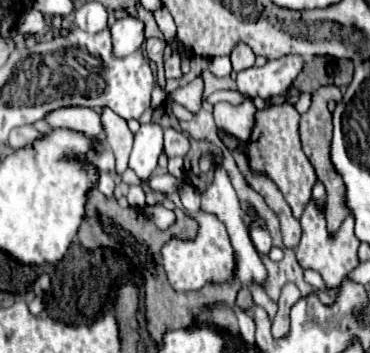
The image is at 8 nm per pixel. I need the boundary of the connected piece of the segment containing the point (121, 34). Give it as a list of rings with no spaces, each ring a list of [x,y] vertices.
[[[136,17],[118,19],[108,27],[108,31],[112,35],[112,53],[116,57],[126,57],[138,51],[144,41],[144,23]]]

